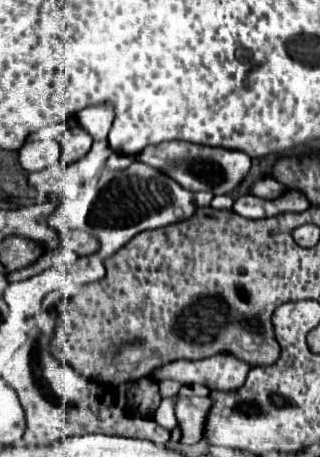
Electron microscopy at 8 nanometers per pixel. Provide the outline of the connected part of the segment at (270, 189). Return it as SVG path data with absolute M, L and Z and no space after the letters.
M265 178L265 180L255 182L255 184L251 186L249 194L259 196L259 198L265 198L265 200L267 200L267 198L269 198L269 200L273 200L273 198L279 198L285 190L287 190L287 188L285 188L285 186L281 186L277 180L273 180L273 178Z

